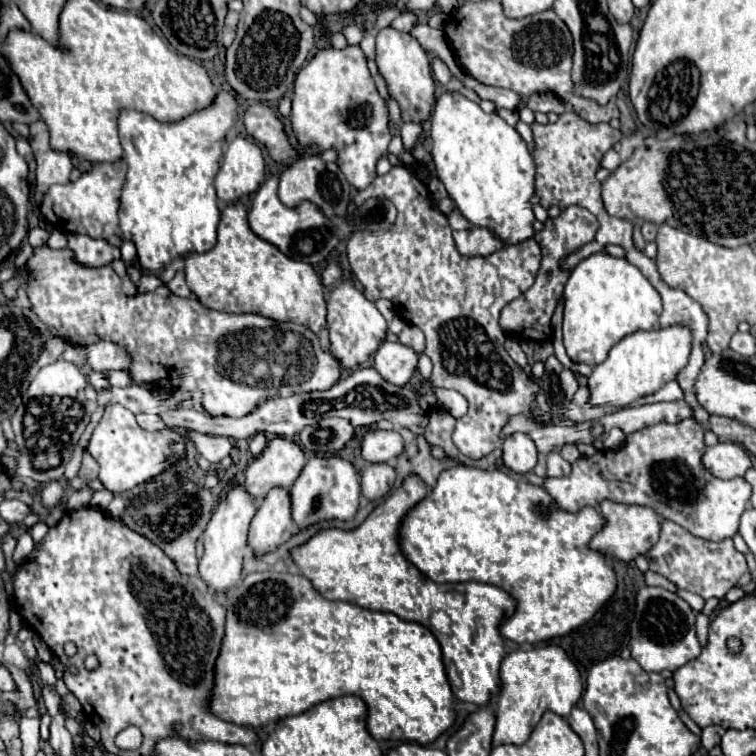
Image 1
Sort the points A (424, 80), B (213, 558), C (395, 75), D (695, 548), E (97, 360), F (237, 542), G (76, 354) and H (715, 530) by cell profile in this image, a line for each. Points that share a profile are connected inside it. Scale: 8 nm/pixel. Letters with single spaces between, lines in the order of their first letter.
A C
B F
D
E
G
H

